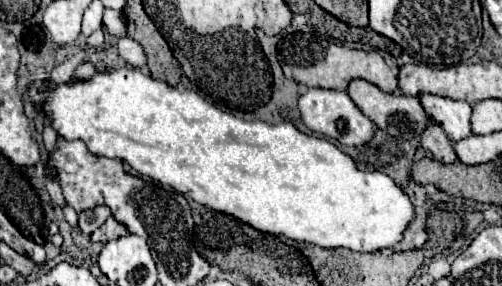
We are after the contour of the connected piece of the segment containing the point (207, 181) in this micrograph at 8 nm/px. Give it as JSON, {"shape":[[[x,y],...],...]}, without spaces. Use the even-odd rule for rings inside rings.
{"shape":[[[104,60],[100,64],[96,64],[96,74],[92,78],[86,80],[72,80],[72,82],[60,82],[56,84],[52,80],[52,68],[46,68],[46,64],[34,64],[30,68],[26,68],[22,80],[26,82],[26,88],[22,92],[22,100],[26,100],[36,112],[42,112],[44,116],[48,116],[52,128],[56,130],[56,134],[64,140],[82,140],[88,150],[94,156],[104,156],[104,158],[118,158],[122,162],[126,162],[130,168],[134,168],[140,176],[144,178],[152,178],[160,184],[168,184],[172,186],[176,192],[192,198],[198,204],[210,206],[216,212],[224,212],[230,214],[246,224],[250,224],[252,228],[260,230],[260,232],[268,232],[268,234],[284,234],[292,240],[300,240],[300,242],[310,242],[322,248],[350,248],[354,252],[376,252],[382,248],[392,248],[396,242],[400,242],[406,226],[412,222],[414,218],[414,210],[412,204],[408,200],[408,196],[382,172],[362,172],[356,168],[356,164],[352,162],[352,158],[344,156],[332,142],[328,142],[326,138],[316,138],[316,136],[306,136],[302,132],[296,130],[296,126],[292,124],[266,124],[260,120],[244,120],[244,118],[236,118],[230,112],[222,112],[220,108],[216,108],[212,102],[200,98],[198,92],[190,90],[190,88],[176,88],[170,86],[166,80],[158,80],[152,78],[148,74],[144,74],[138,68],[132,66],[118,66],[116,60]]]}

